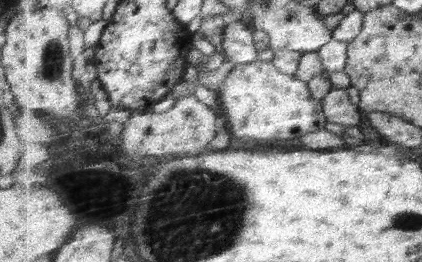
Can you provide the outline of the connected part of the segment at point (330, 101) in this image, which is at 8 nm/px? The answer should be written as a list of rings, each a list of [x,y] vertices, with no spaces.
[[[334,88],[323,99],[323,103],[329,122],[341,124],[344,127],[359,126],[362,122],[362,108],[352,104],[348,89]]]

